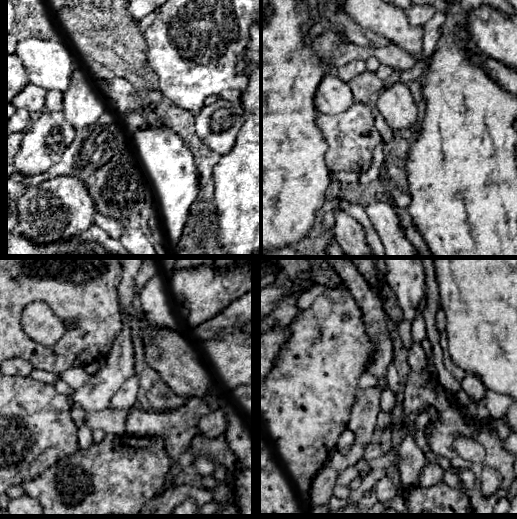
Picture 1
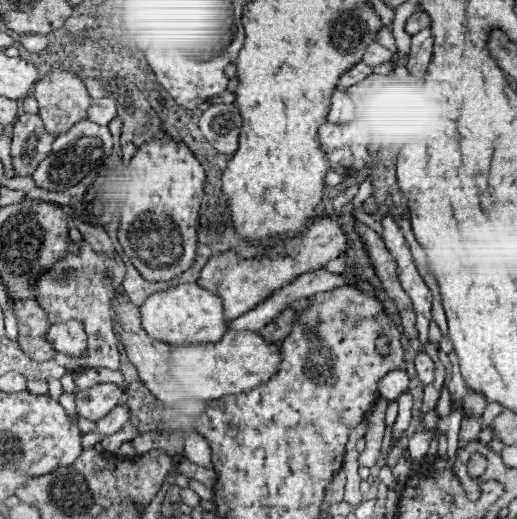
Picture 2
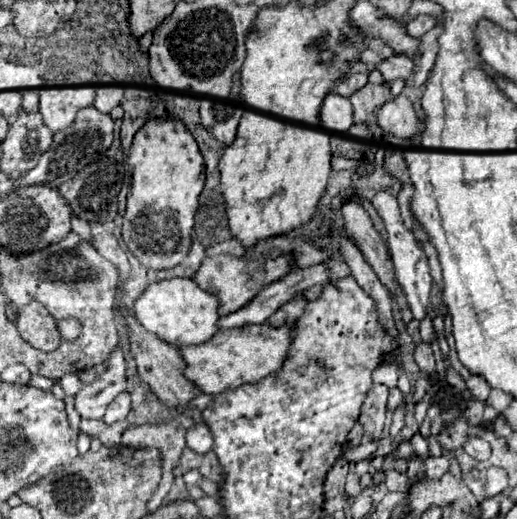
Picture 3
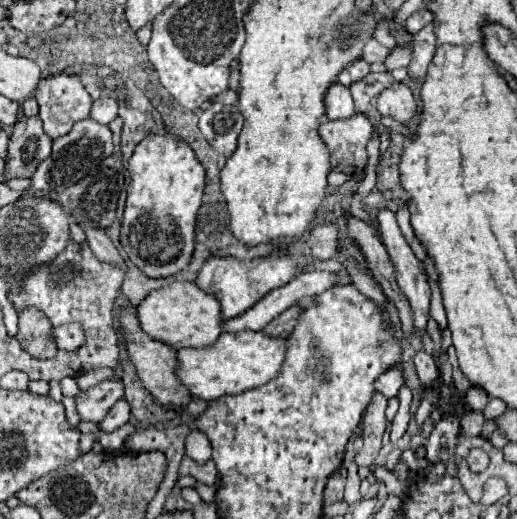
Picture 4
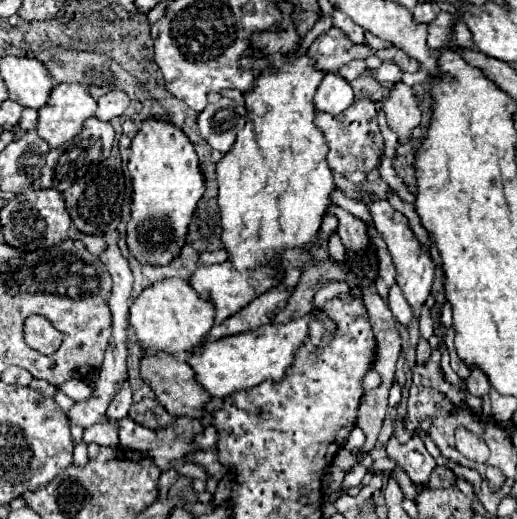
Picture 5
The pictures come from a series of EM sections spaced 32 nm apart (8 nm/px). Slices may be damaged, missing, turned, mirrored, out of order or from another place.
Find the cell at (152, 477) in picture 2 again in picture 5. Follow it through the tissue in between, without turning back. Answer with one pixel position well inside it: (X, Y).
(118, 484)

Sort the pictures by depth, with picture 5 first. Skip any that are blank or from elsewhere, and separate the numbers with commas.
5, 1, 3, 4, 2

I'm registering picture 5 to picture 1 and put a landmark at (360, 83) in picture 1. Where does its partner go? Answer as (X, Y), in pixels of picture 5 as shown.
(362, 84)

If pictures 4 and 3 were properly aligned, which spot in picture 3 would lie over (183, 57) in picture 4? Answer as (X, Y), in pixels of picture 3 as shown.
(182, 72)

